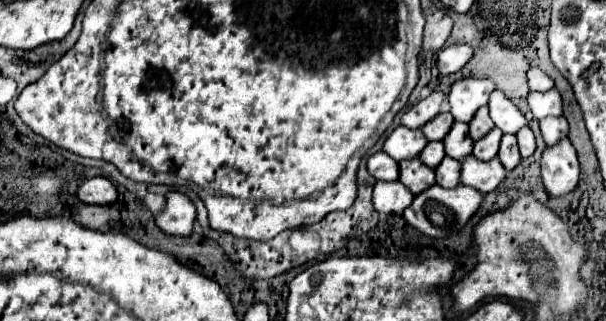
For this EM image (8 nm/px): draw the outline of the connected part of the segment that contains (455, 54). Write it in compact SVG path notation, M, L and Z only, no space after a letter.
M456 43L456 45L448 45L444 47L440 53L438 53L438 59L436 59L436 67L442 75L448 75L448 73L456 73L460 71L466 61L472 57L472 47L470 45L462 45L462 43Z

